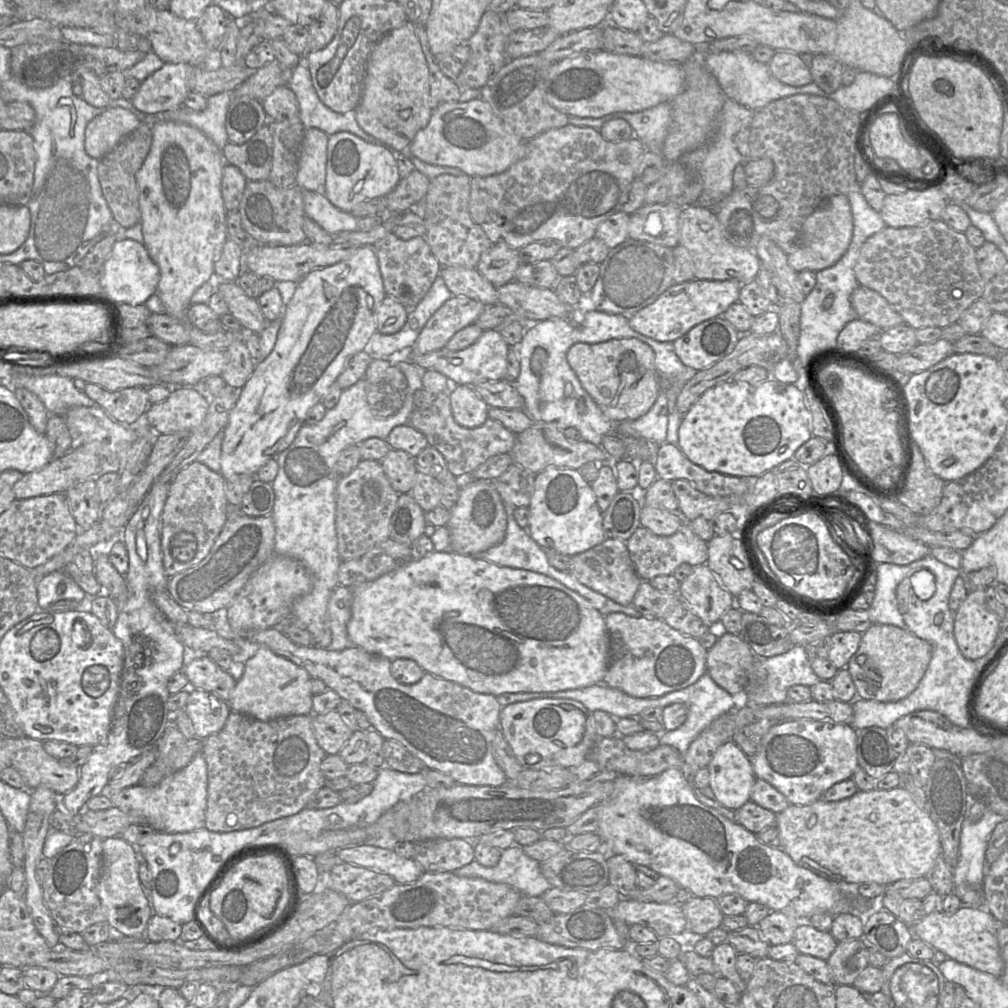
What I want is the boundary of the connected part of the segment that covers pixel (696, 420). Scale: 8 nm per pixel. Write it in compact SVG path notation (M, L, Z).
M773 378L757 385L727 381L709 388L684 414L677 446L691 462L709 472L736 477L759 477L792 459L797 449L812 436L812 414L804 393L796 385L784 384Z

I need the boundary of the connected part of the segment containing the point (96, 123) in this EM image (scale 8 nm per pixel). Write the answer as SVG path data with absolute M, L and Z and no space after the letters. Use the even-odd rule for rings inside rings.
M107 107L86 127L86 153L92 158L102 159L140 124L141 120L131 111L122 107Z

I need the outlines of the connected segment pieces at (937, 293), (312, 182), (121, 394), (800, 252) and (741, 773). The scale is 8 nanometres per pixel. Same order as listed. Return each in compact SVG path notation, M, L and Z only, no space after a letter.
M942 220L923 223L915 227L891 228L873 234L863 243L854 266L861 286L878 292L912 328L945 328L956 323L965 310L982 298L983 281L978 270L976 249L970 245L965 233L953 230Z
M318 128L305 130L296 175L296 184L302 189L324 193L328 138L329 136Z
M86 383L84 392L113 420L123 425L133 424L151 405L145 387L108 391L97 384Z
M846 195L826 199L804 221L797 240L797 249L788 256L789 265L796 271L820 271L835 265L848 250L853 235L853 216Z
M733 741L722 744L707 766L710 788L725 807L736 810L750 800L756 776L750 758Z

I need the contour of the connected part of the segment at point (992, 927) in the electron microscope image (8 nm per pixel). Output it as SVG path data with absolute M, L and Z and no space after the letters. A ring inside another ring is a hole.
M962 905L954 914L943 911L928 914L909 928L915 937L943 952L947 958L997 978L1003 973L1004 963L997 939L998 923L985 907Z

